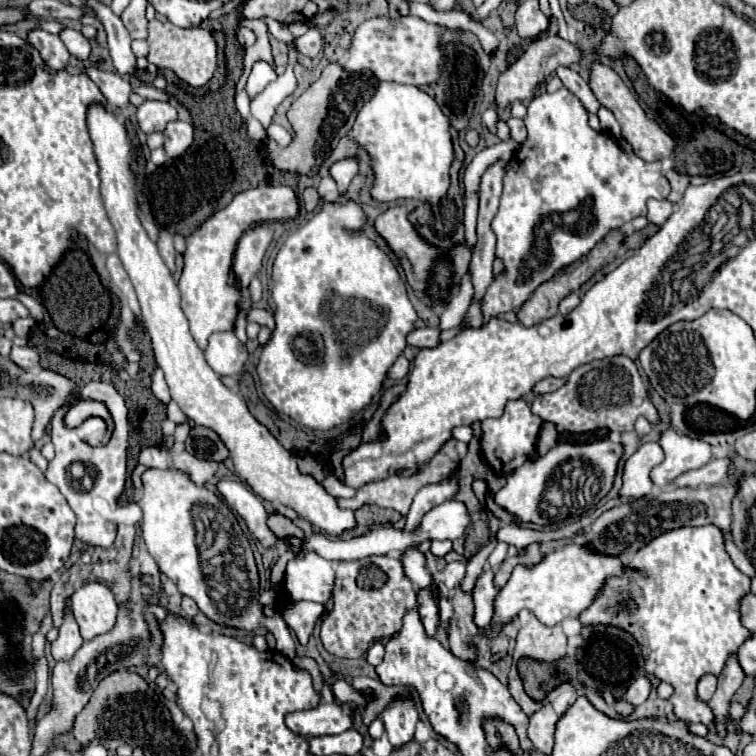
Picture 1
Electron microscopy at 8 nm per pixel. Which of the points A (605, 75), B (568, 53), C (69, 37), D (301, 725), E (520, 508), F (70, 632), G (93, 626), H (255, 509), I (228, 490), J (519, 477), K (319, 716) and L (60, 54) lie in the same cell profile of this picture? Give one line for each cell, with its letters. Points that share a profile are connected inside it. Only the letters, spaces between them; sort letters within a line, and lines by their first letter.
A
B
C
D K
E J
F
G
H I
L

